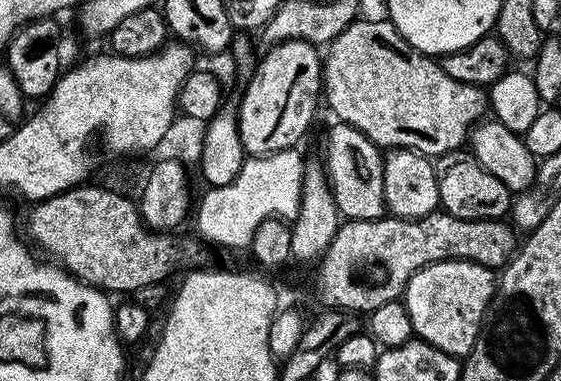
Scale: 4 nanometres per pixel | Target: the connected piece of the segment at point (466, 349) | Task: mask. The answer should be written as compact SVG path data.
M442 259L439 263L430 263L428 267L413 273L401 300L407 307L412 329L418 338L450 355L466 357L470 355L479 336L479 330L483 327L487 309L491 305L492 297L495 296L496 286L497 275L492 268L482 267L480 263L471 263L468 259Z

